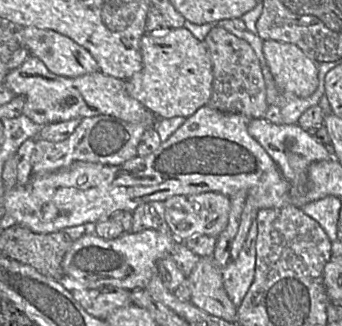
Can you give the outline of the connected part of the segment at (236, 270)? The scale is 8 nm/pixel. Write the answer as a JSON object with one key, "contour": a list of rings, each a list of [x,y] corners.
{"contour":[[[254,220],[246,240],[235,259],[222,270],[223,283],[229,299],[239,306],[247,294],[255,274],[256,248],[258,229]]]}

